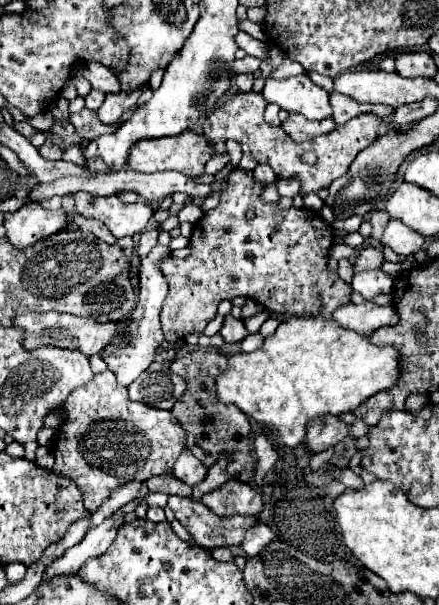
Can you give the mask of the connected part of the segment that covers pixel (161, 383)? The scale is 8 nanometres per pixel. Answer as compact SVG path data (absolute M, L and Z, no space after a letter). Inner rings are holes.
M155 361L129 385L129 397L155 409L171 409L185 389L185 381L169 371L169 363Z

